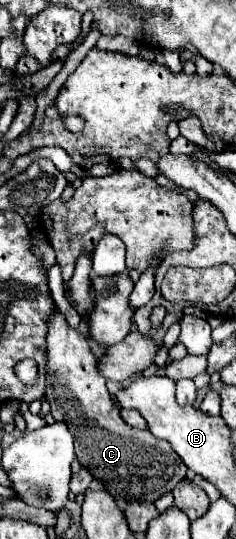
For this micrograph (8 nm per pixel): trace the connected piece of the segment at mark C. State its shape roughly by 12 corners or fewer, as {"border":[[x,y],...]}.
{"border":[[54,308],[46,400],[76,456],[120,506],[188,474],[128,426],[88,338]]}

